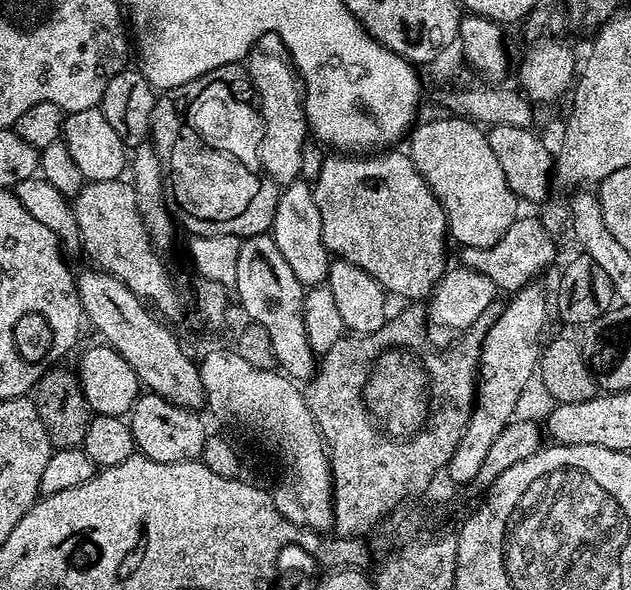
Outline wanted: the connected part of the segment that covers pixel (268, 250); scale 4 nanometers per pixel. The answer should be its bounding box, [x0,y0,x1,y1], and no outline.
[234,233,318,383]

